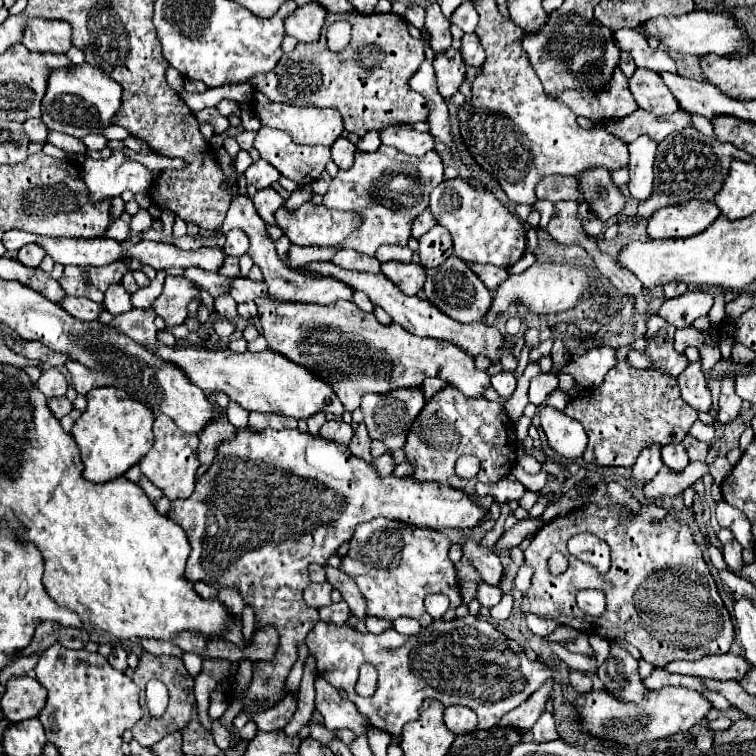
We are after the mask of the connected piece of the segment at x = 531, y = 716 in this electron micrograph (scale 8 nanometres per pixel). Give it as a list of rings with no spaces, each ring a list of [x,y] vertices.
[[[552,681],[544,683],[538,691],[534,691],[534,695],[530,695],[530,699],[526,699],[526,703],[522,703],[514,711],[506,713],[500,719],[498,727],[514,727],[514,729],[518,729],[518,733],[526,735],[538,721],[540,713],[544,711],[546,697],[550,695],[550,691],[552,691]]]

